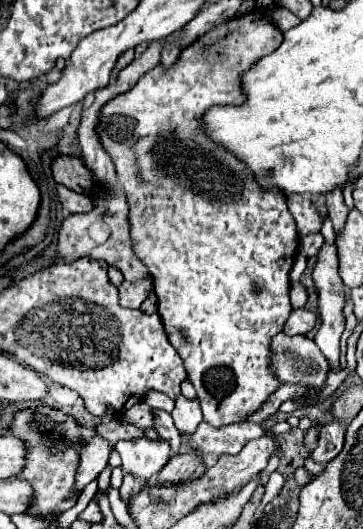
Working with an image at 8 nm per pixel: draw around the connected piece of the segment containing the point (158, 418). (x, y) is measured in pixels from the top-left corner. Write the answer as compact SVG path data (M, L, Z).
M155 408L155 410L153 410L153 428L155 428L155 432L157 432L161 438L165 438L165 440L171 444L171 454L175 454L175 452L181 450L179 430L175 428L173 418L171 418L169 412Z

